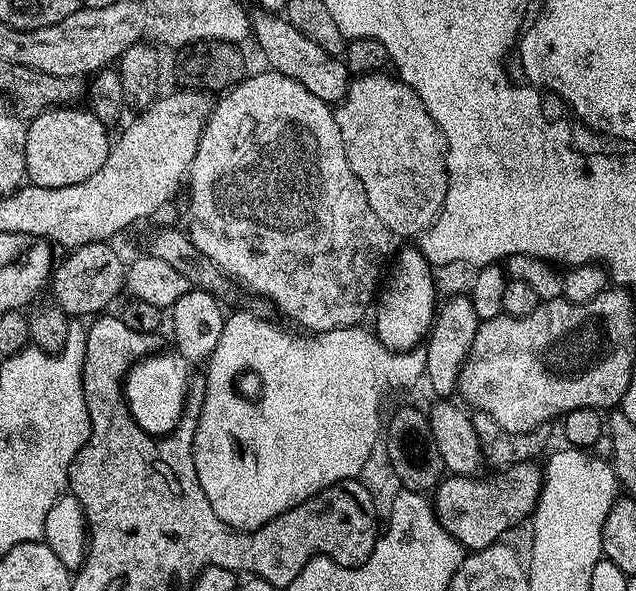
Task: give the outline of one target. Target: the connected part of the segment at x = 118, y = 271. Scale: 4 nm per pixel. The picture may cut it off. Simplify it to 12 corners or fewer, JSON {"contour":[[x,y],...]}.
{"contour":[[109,242],[58,263],[52,299],[70,318],[96,317],[125,287]]}

